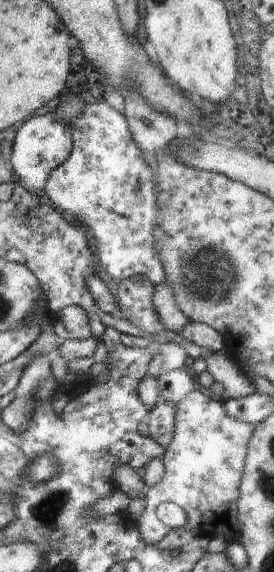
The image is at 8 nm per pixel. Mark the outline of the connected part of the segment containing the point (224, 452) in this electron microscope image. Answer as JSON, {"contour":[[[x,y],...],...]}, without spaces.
{"contour":[[[199,388],[175,405],[175,431],[164,456],[162,478],[145,492],[146,506],[135,522],[142,540],[152,545],[160,540],[156,530],[157,508],[162,503],[180,506],[188,517],[186,530],[194,536],[223,536],[237,540],[237,528],[233,519],[237,516],[239,486],[245,467],[247,446],[255,425],[230,418],[223,401],[212,399]]]}

